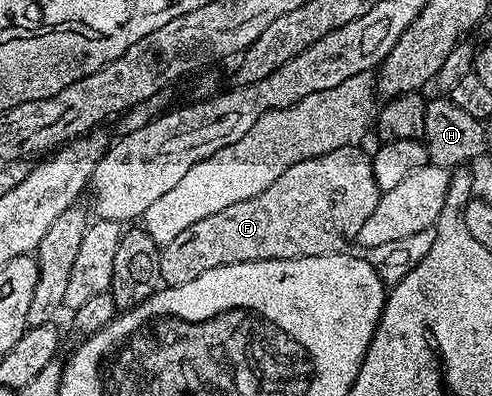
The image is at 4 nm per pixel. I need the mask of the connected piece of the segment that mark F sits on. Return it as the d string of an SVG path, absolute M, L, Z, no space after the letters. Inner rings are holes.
M347 145L317 155L314 159L300 161L284 169L284 173L280 173L280 177L276 177L268 189L244 201L236 201L220 213L212 213L212 217L204 217L196 221L196 225L188 225L184 233L178 234L161 248L160 273L163 284L167 287L185 285L187 281L196 281L200 273L221 267L224 263L299 259L345 252L346 243L353 244L357 240L364 221L368 221L372 209L376 209L380 194L371 152L358 146L362 145Z

